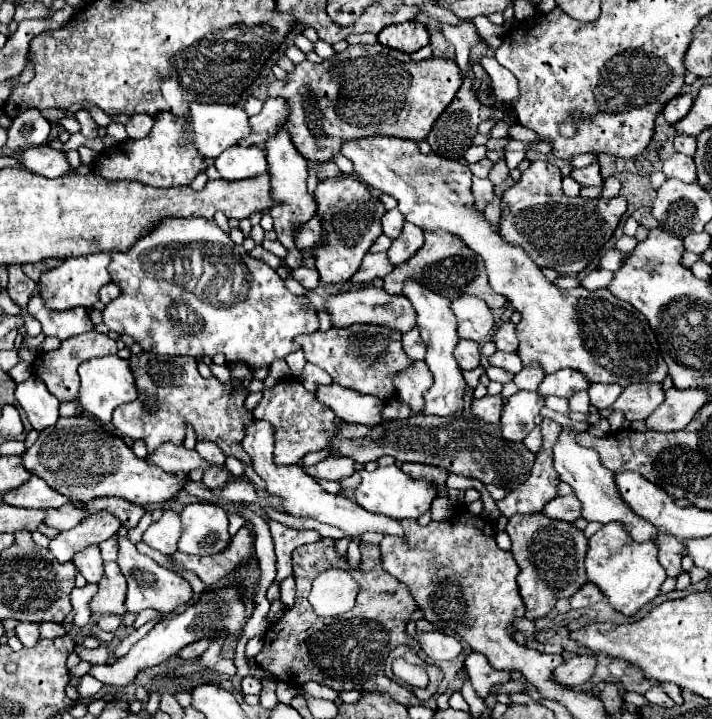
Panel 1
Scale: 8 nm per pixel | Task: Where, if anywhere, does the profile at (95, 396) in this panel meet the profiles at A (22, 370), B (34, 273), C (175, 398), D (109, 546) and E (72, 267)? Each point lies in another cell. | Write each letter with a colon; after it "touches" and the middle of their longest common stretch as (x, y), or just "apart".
A: apart
B: apart
C: touches (135, 386)
D: apart
E: apart

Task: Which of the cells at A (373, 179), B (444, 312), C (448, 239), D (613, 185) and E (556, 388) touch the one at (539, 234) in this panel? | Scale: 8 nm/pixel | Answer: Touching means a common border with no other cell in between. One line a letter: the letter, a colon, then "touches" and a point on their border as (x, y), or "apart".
A: touches (520, 247)
B: apart
C: apart
D: touches (608, 198)
E: apart

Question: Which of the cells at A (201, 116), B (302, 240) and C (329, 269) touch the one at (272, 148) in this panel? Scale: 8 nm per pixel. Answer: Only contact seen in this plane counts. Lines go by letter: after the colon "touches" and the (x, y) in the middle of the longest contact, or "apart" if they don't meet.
A: apart
B: touches (297, 230)
C: touches (316, 205)

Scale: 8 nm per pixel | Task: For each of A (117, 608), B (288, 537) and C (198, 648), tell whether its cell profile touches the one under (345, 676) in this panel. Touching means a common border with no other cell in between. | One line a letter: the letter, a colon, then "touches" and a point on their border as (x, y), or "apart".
A: apart
B: touches (300, 546)
C: apart

